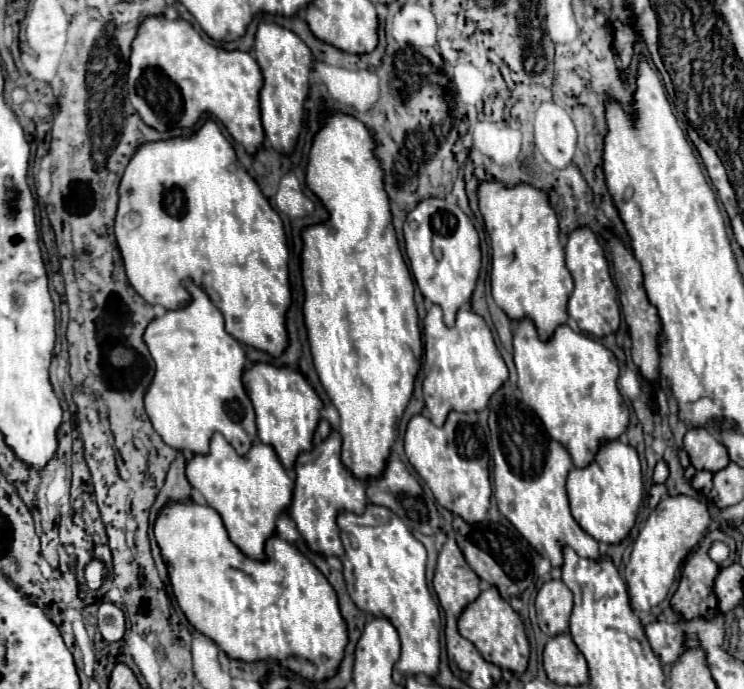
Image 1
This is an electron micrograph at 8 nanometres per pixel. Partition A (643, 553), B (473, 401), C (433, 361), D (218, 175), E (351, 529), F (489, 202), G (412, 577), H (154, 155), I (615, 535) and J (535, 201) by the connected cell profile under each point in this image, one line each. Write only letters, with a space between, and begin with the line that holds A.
A
B C
D H
E G
F J
I

